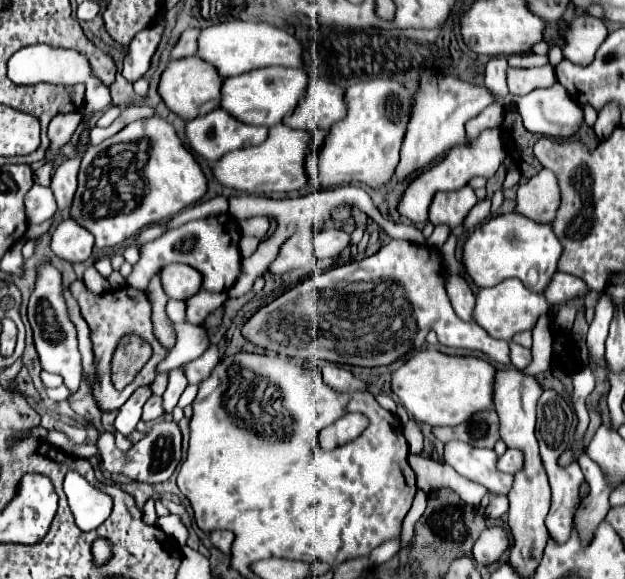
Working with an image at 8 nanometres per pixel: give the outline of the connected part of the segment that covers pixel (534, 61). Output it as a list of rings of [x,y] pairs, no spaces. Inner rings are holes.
[[[529,53],[529,55],[511,55],[509,57],[509,65],[511,67],[523,67],[523,69],[527,69],[527,67],[541,67],[545,63],[547,63],[545,55],[533,55],[533,53]]]

